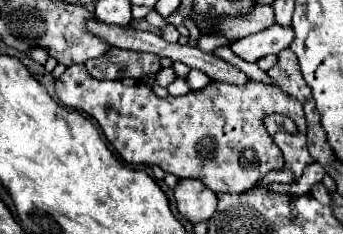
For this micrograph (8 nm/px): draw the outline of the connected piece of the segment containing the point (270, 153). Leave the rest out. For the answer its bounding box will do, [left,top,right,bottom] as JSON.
[55,66,307,194]

